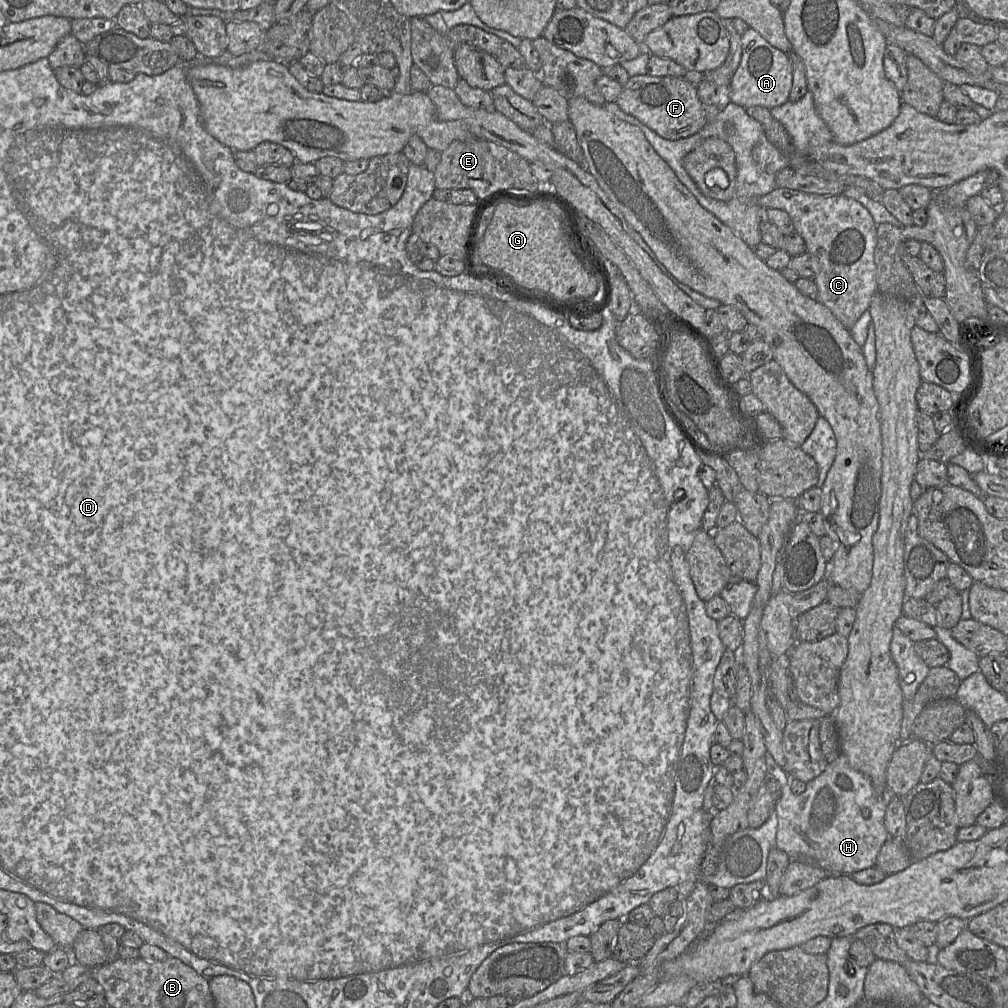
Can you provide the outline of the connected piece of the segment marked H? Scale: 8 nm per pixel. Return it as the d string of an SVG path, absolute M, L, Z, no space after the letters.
M840 752L836 760L828 764L818 777L808 782L805 792L799 795L792 792L791 777L786 770L780 767L770 754L766 754L765 759L768 775L777 780L781 786L781 796L775 807L778 817L776 848L786 852L791 860L817 865L826 870L829 875L851 875L876 865L880 849L889 838L884 825L889 797L879 796L871 781L850 766L844 753Z

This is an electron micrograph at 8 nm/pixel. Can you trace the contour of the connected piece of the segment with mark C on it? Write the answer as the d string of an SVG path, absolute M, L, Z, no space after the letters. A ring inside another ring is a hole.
M775 188L758 199L759 206L765 211L769 208L785 211L791 218L795 231L804 239L806 251L814 259L813 278L818 296L816 301L831 310L841 324L851 329L878 292L874 252L877 245L877 224L870 212L860 202L844 195L818 195L789 188Z

